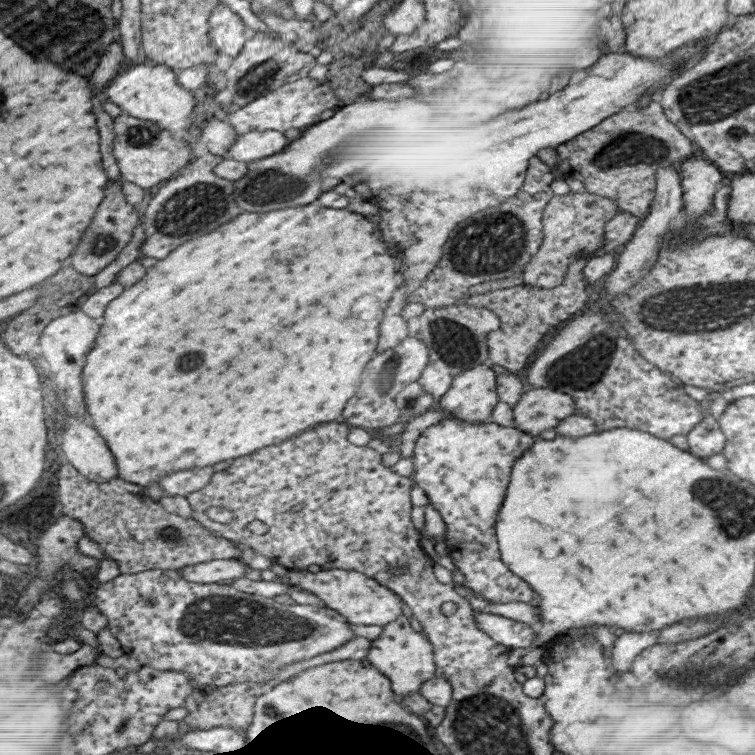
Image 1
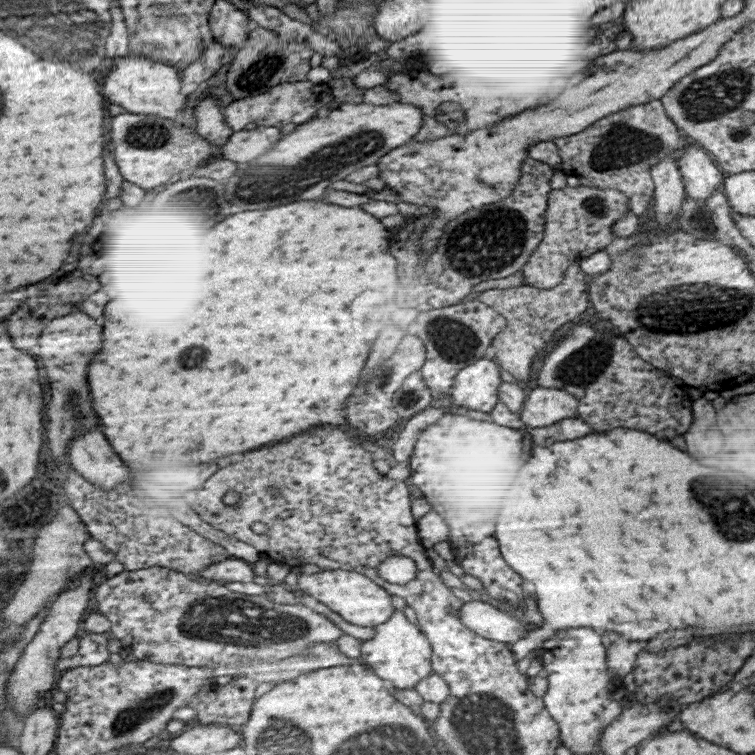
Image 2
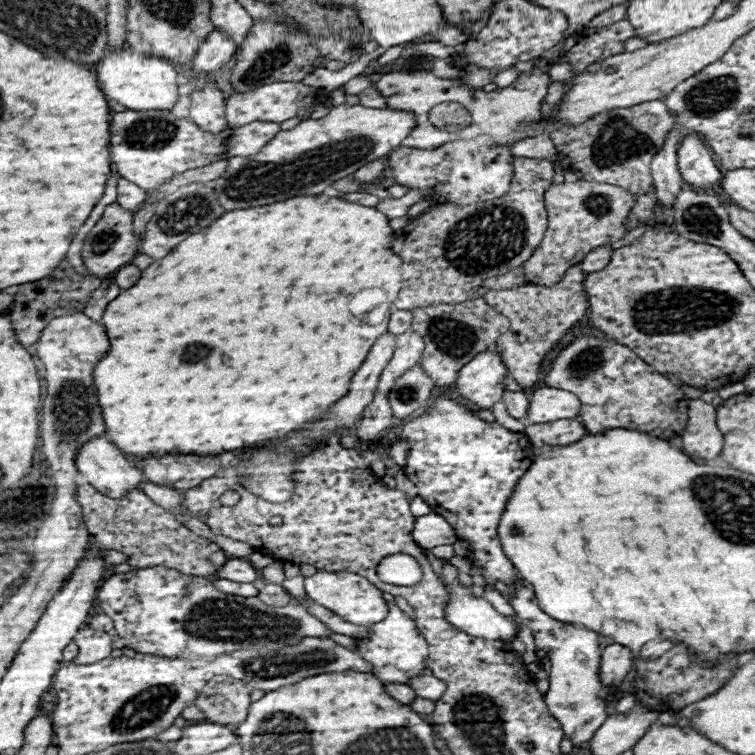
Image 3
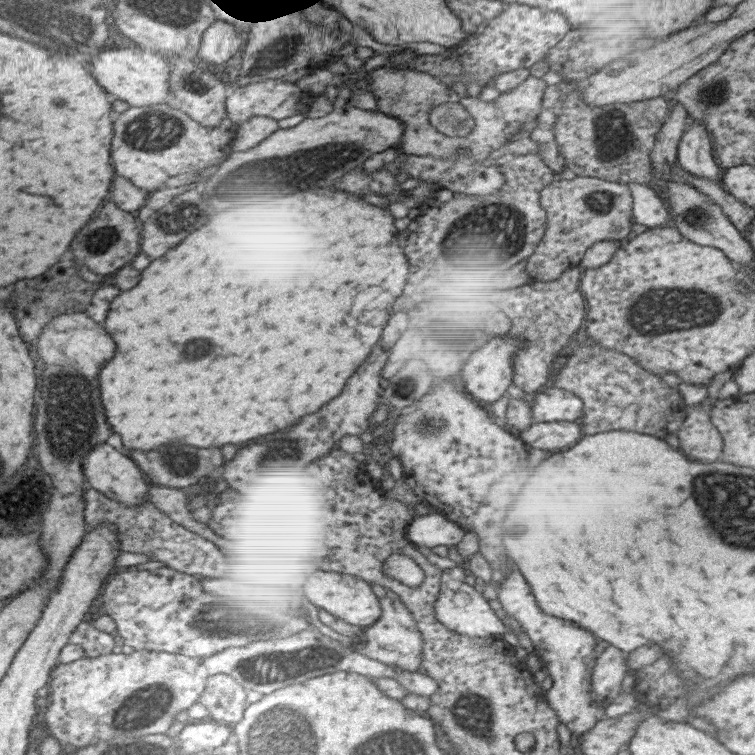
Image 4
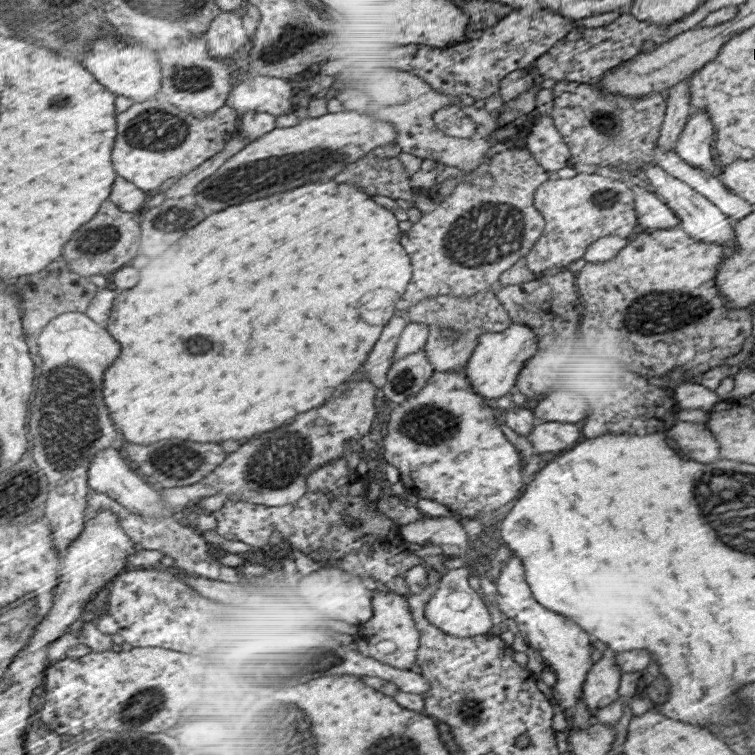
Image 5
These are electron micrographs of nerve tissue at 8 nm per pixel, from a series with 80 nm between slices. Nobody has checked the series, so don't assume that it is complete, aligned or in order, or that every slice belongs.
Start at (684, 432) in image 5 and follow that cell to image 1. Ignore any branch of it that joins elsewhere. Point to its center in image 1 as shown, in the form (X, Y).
(707, 439)

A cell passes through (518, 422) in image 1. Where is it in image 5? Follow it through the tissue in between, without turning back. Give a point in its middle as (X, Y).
(556, 406)

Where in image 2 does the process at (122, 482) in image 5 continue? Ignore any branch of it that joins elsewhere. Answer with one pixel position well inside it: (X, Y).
(90, 455)

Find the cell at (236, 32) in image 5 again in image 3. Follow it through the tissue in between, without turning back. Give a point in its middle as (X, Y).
(218, 48)

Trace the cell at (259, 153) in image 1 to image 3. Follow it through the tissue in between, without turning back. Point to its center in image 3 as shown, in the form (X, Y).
(244, 141)

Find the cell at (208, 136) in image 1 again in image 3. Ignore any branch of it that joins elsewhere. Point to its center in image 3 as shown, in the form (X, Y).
(207, 110)

